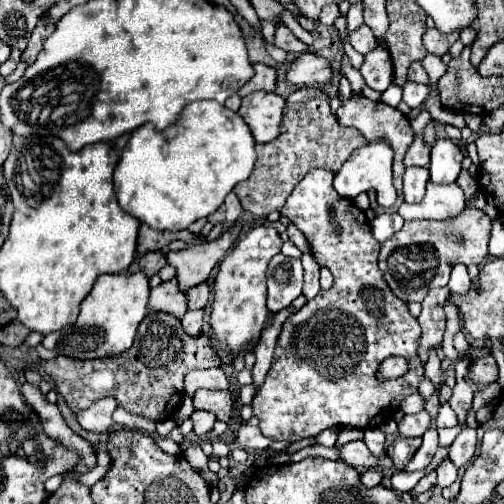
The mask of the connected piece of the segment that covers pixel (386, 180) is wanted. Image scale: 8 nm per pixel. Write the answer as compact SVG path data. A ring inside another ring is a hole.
M375 140L369 142L369 146L361 146L347 158L347 162L341 166L341 170L335 174L335 190L353 200L357 194L367 192L367 190L377 190L379 194L379 204L381 206L391 206L395 202L395 188L391 182L391 164L393 164L393 148L389 146L387 140Z

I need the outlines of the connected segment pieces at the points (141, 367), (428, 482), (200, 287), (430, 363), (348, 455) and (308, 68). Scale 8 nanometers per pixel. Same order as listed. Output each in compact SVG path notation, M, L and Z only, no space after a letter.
M147 314L139 324L135 344L131 350L101 358L101 360L75 360L57 356L55 360L37 360L31 370L45 372L55 382L57 392L67 400L73 414L83 412L99 398L113 396L121 408L131 414L145 416L153 422L173 418L183 400L183 378L195 368L221 366L219 356L209 344L207 336L191 338L181 330L181 322L169 314Z
M431 472L431 474L423 476L423 478L421 478L421 480L415 484L415 488L411 490L411 496L417 496L417 494L425 492L429 486L435 486L435 472Z
M197 284L187 294L187 310L199 310L205 308L209 302L209 286L207 284Z
M429 348L429 352L427 352L425 376L427 376L429 380L433 380L437 388L441 386L441 376L443 376L443 372L441 372L441 360L439 360L439 356L437 356L437 348Z
M355 440L355 442L349 442L349 444L345 444L345 446L341 446L339 448L339 452L341 452L341 460L343 462L347 462L347 464L351 464L351 466L355 466L355 468L379 468L379 470L387 470L387 468L391 468L393 466L393 462L391 462L391 458L389 456L383 456L383 458L375 458L369 450L367 450L367 446L365 446L365 442L363 440Z
M305 52L303 56L295 58L287 66L287 82L295 86L311 86L311 84L327 84L331 80L331 64L313 52Z

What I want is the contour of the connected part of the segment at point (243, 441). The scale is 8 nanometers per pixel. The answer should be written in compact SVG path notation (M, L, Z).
M241 424L237 430L237 444L243 450L265 450L273 440L265 438L257 426Z

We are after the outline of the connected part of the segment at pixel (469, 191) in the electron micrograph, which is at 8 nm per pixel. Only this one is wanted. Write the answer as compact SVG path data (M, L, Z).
M462 170L459 174L456 183L463 188L463 192L465 192L465 196L467 198L471 198L473 194L477 192L478 182L476 178L473 178L471 174L467 170Z

